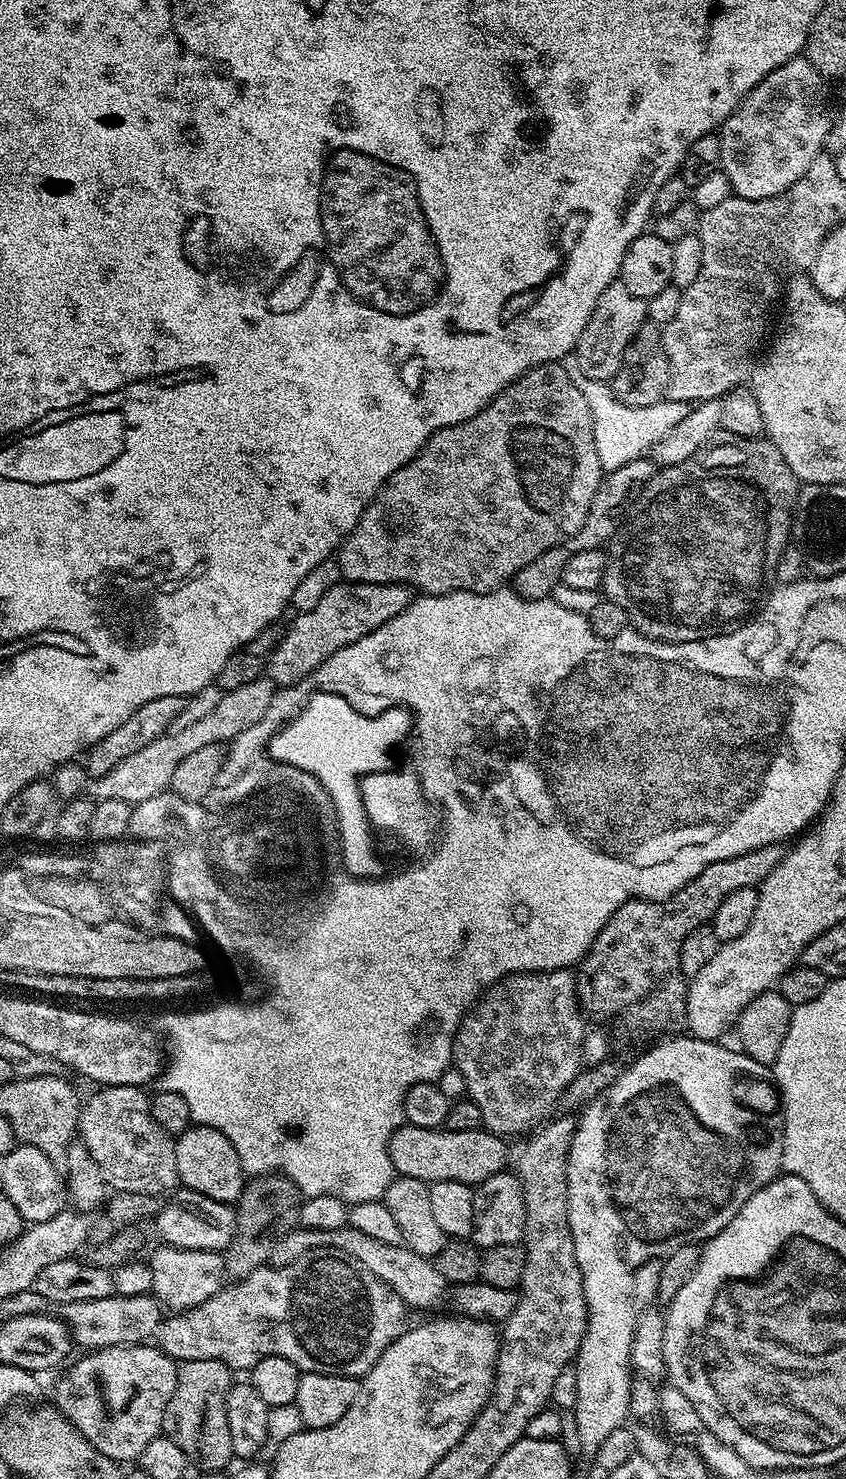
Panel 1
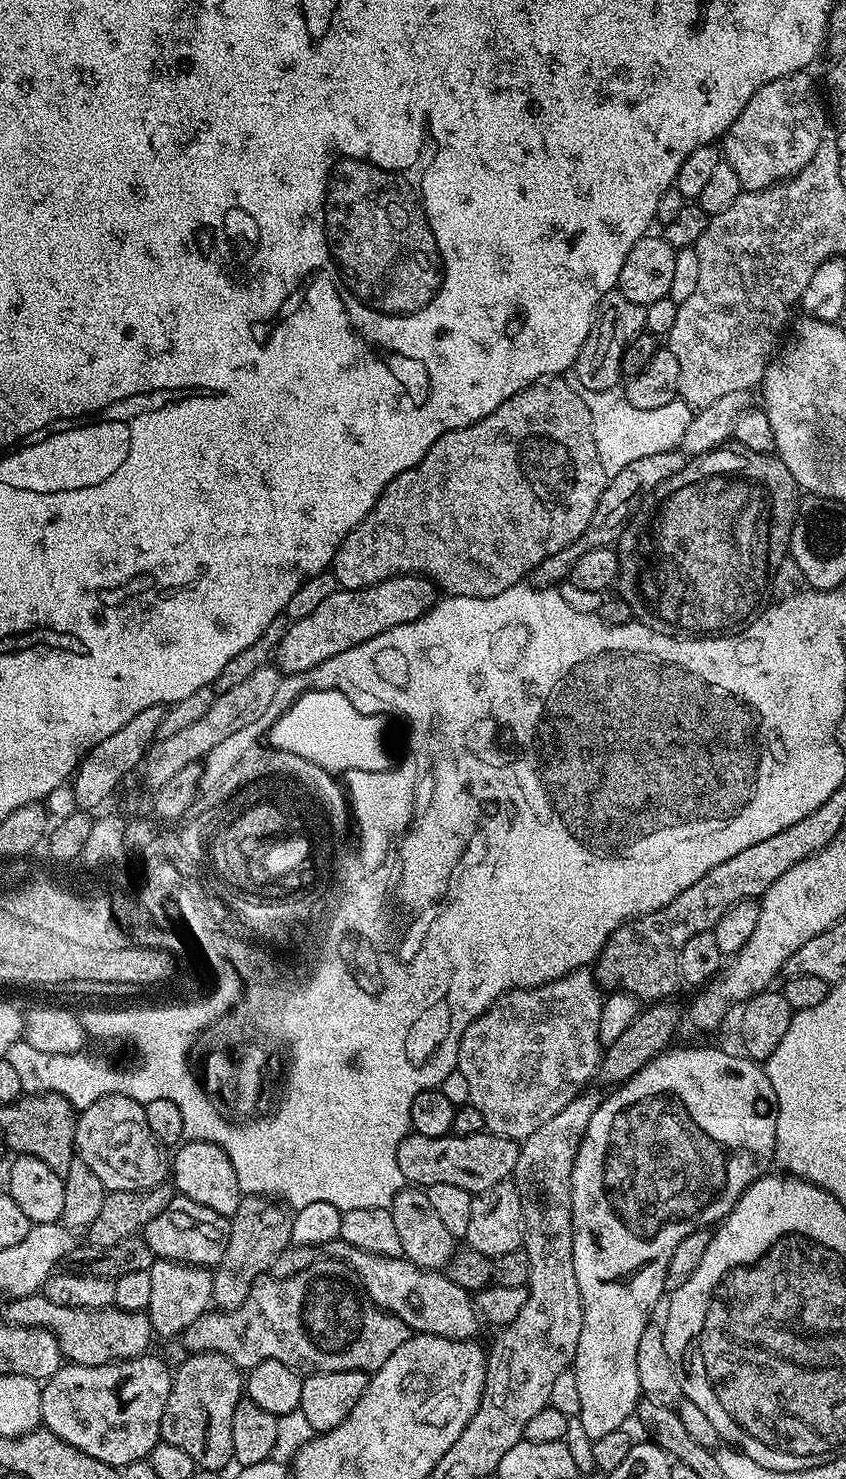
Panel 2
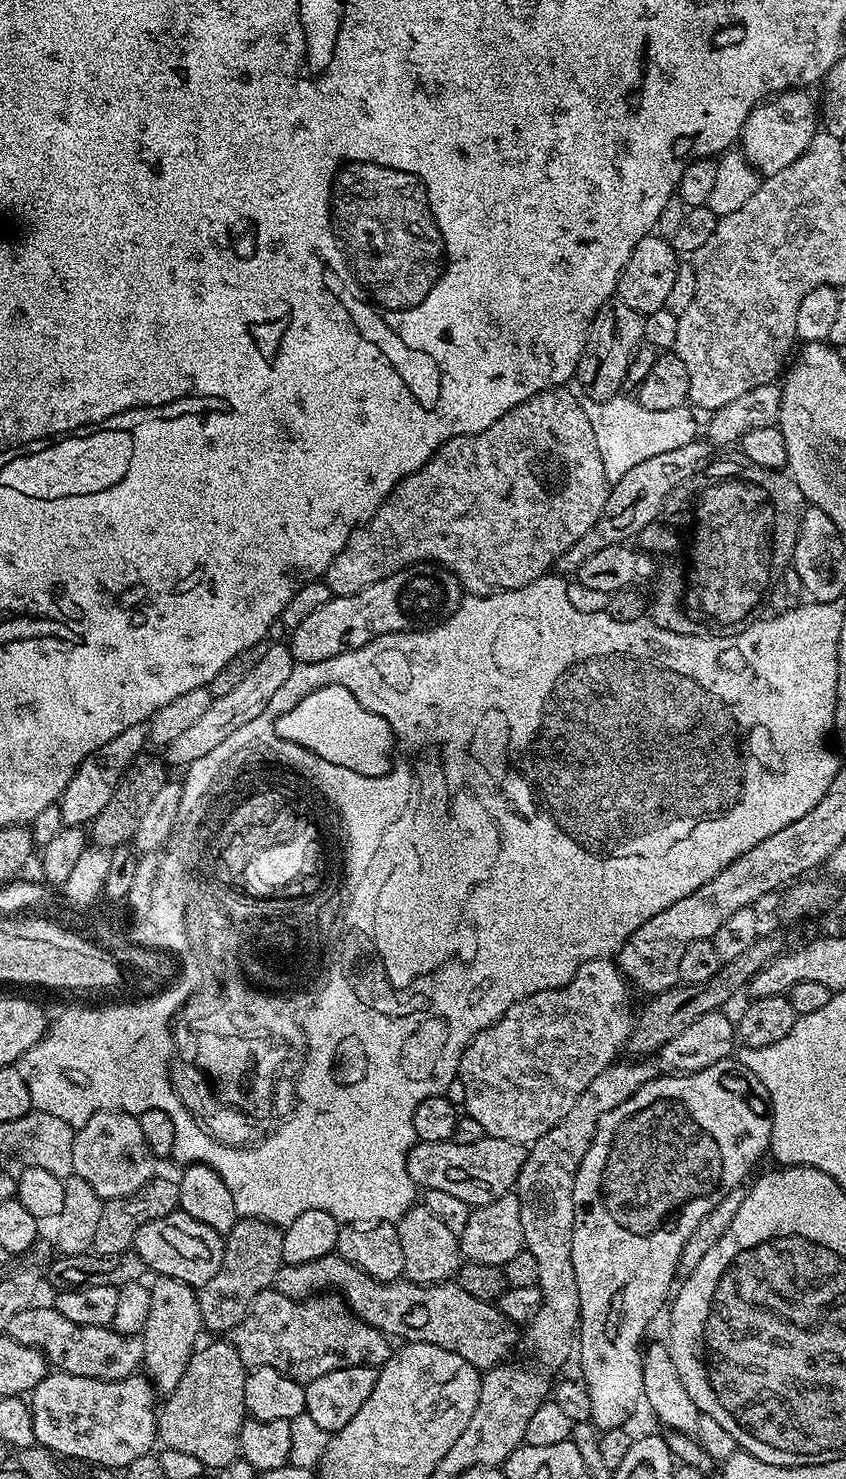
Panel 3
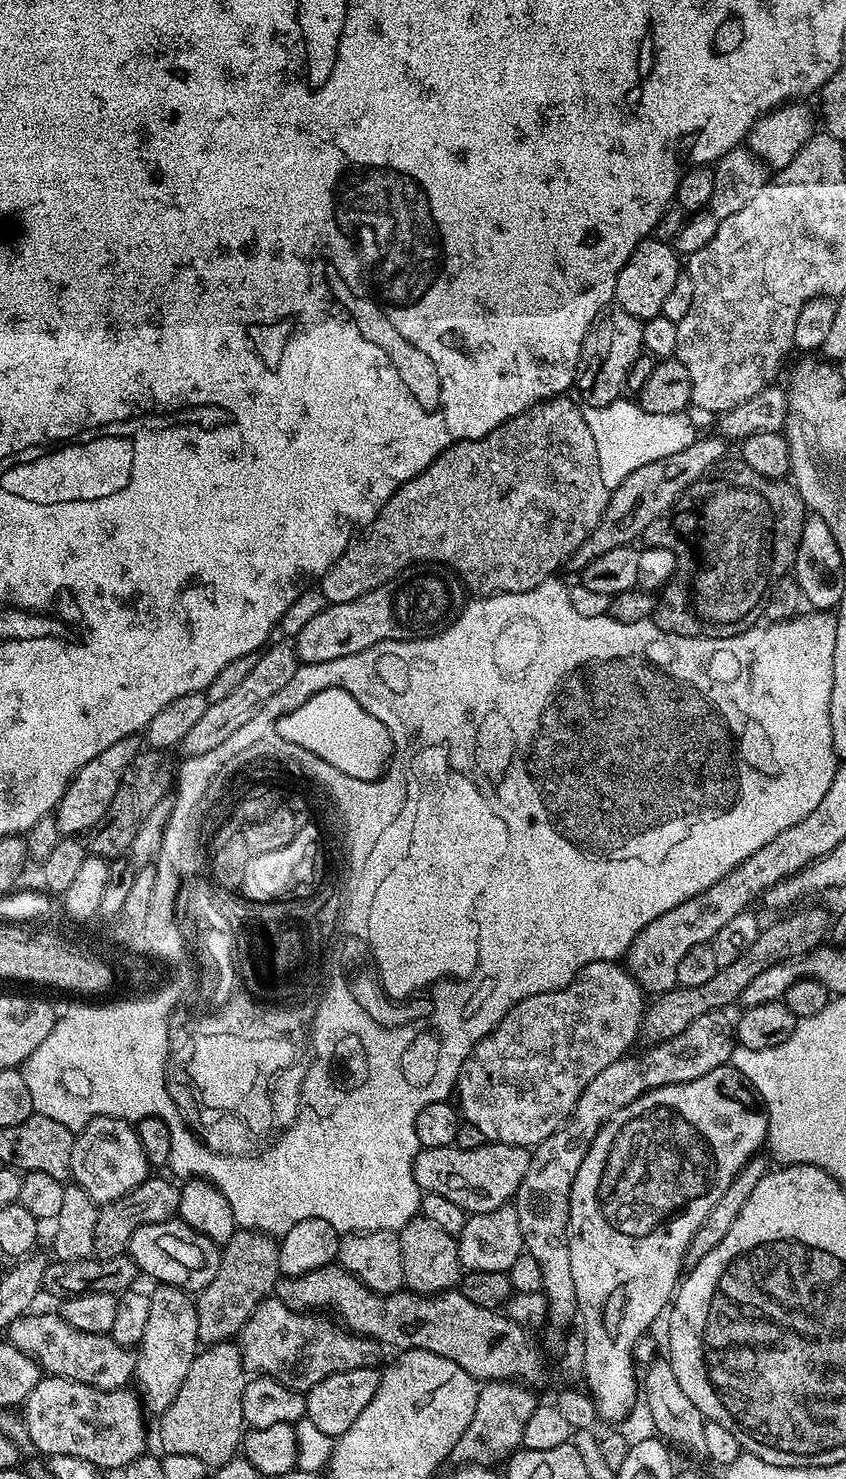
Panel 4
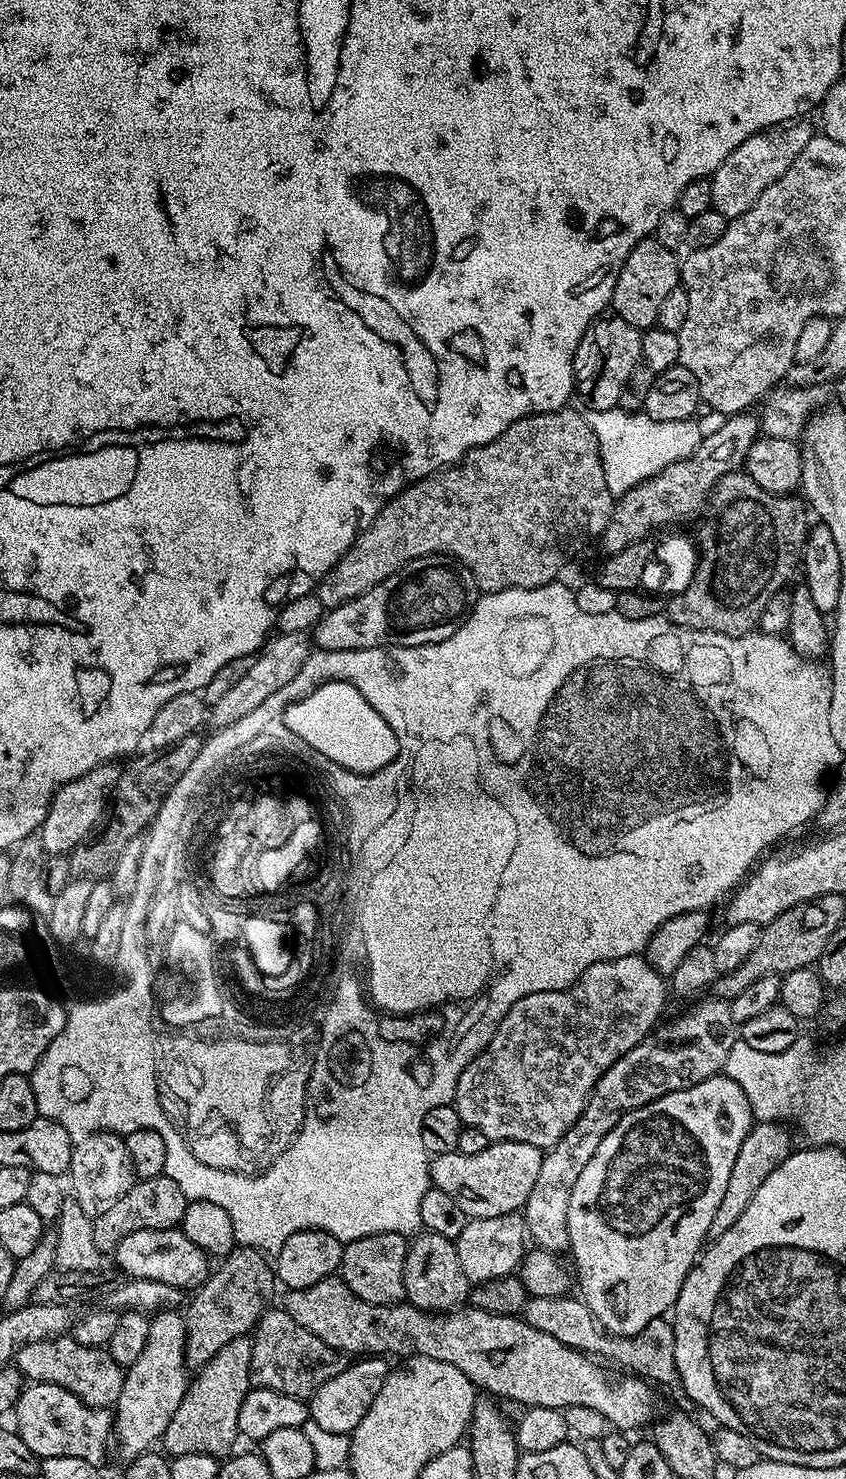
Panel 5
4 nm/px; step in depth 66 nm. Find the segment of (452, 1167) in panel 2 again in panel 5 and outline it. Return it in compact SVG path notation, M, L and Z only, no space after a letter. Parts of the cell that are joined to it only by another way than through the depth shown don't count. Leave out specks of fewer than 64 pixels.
M509 1140L489 1142L486 1150L478 1154L462 1154L457 1151L450 1154L438 1154L432 1156L430 1160L430 1184L431 1187L450 1194L450 1198L454 1198L454 1202L458 1202L460 1209L471 1219L498 1218L498 1214L510 1214L523 1209L526 1198L530 1198L530 1189L538 1178L538 1170L542 1167L543 1157L544 1152L538 1146Z

